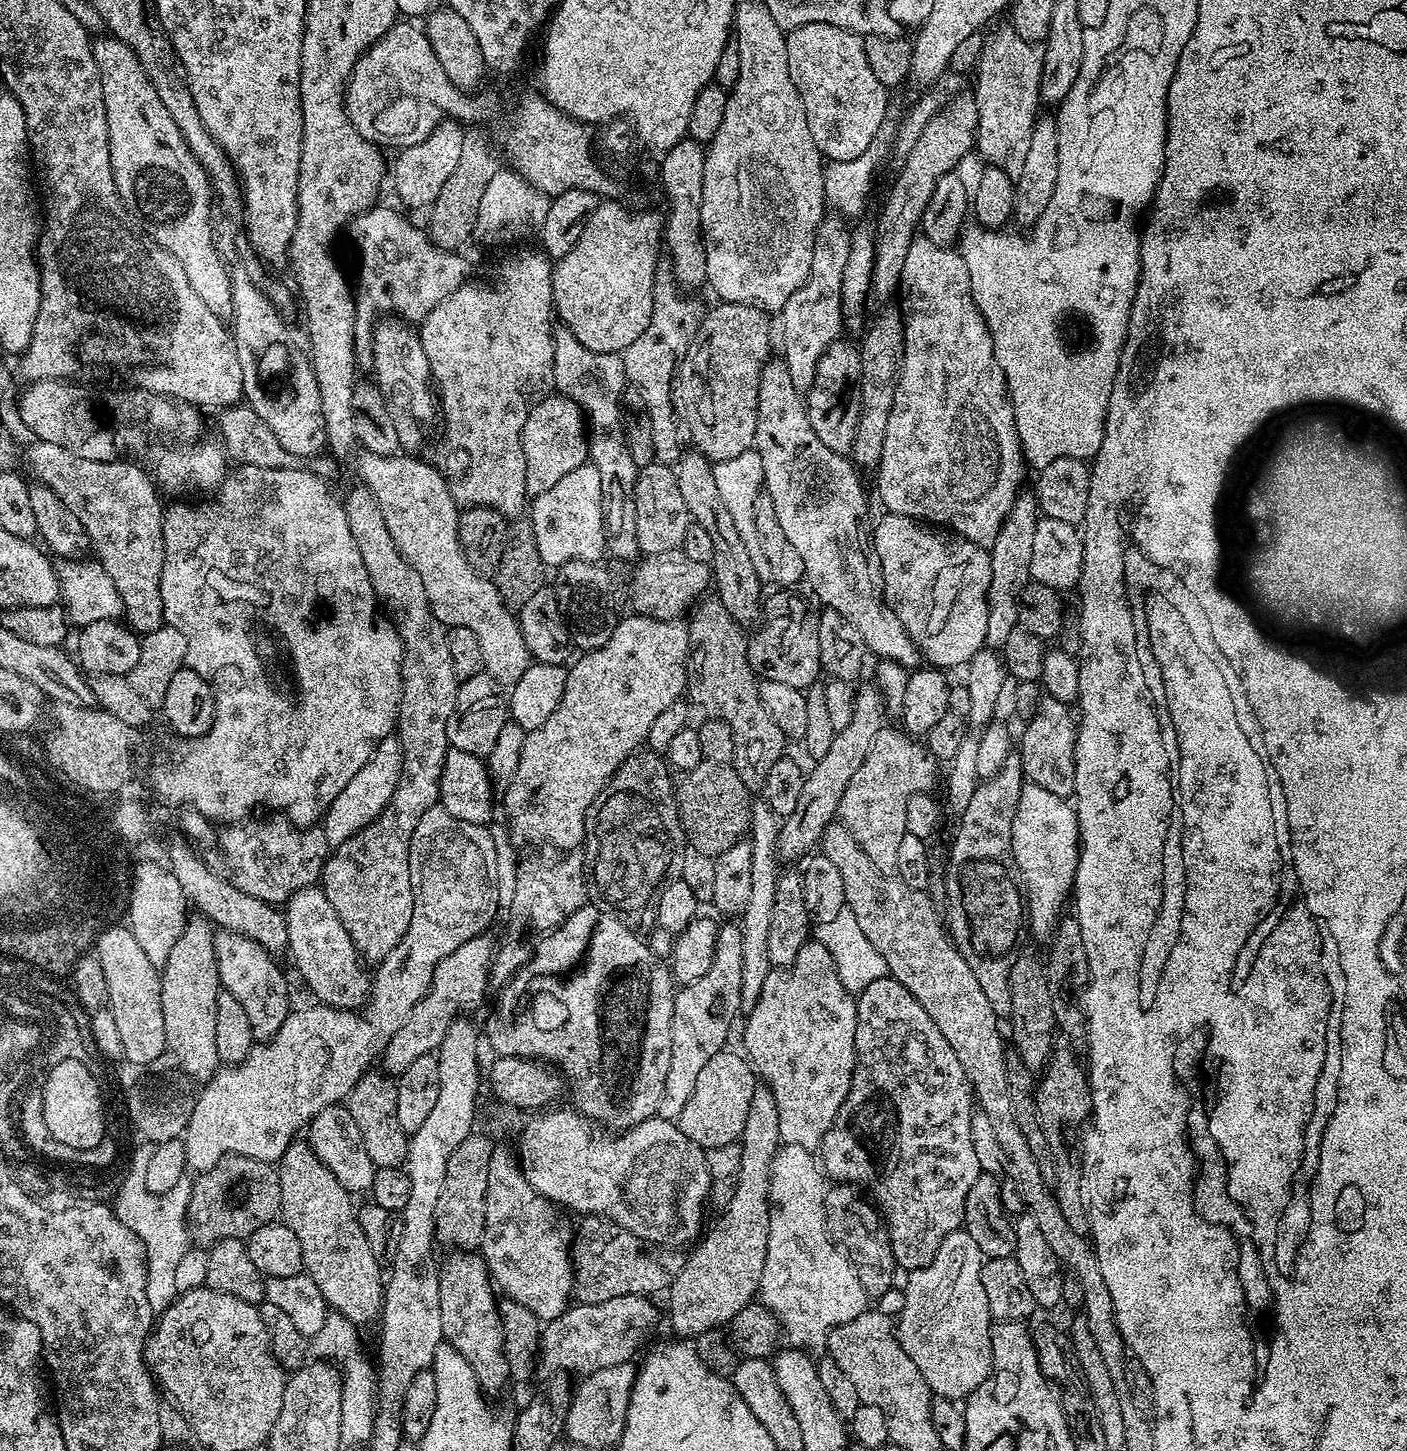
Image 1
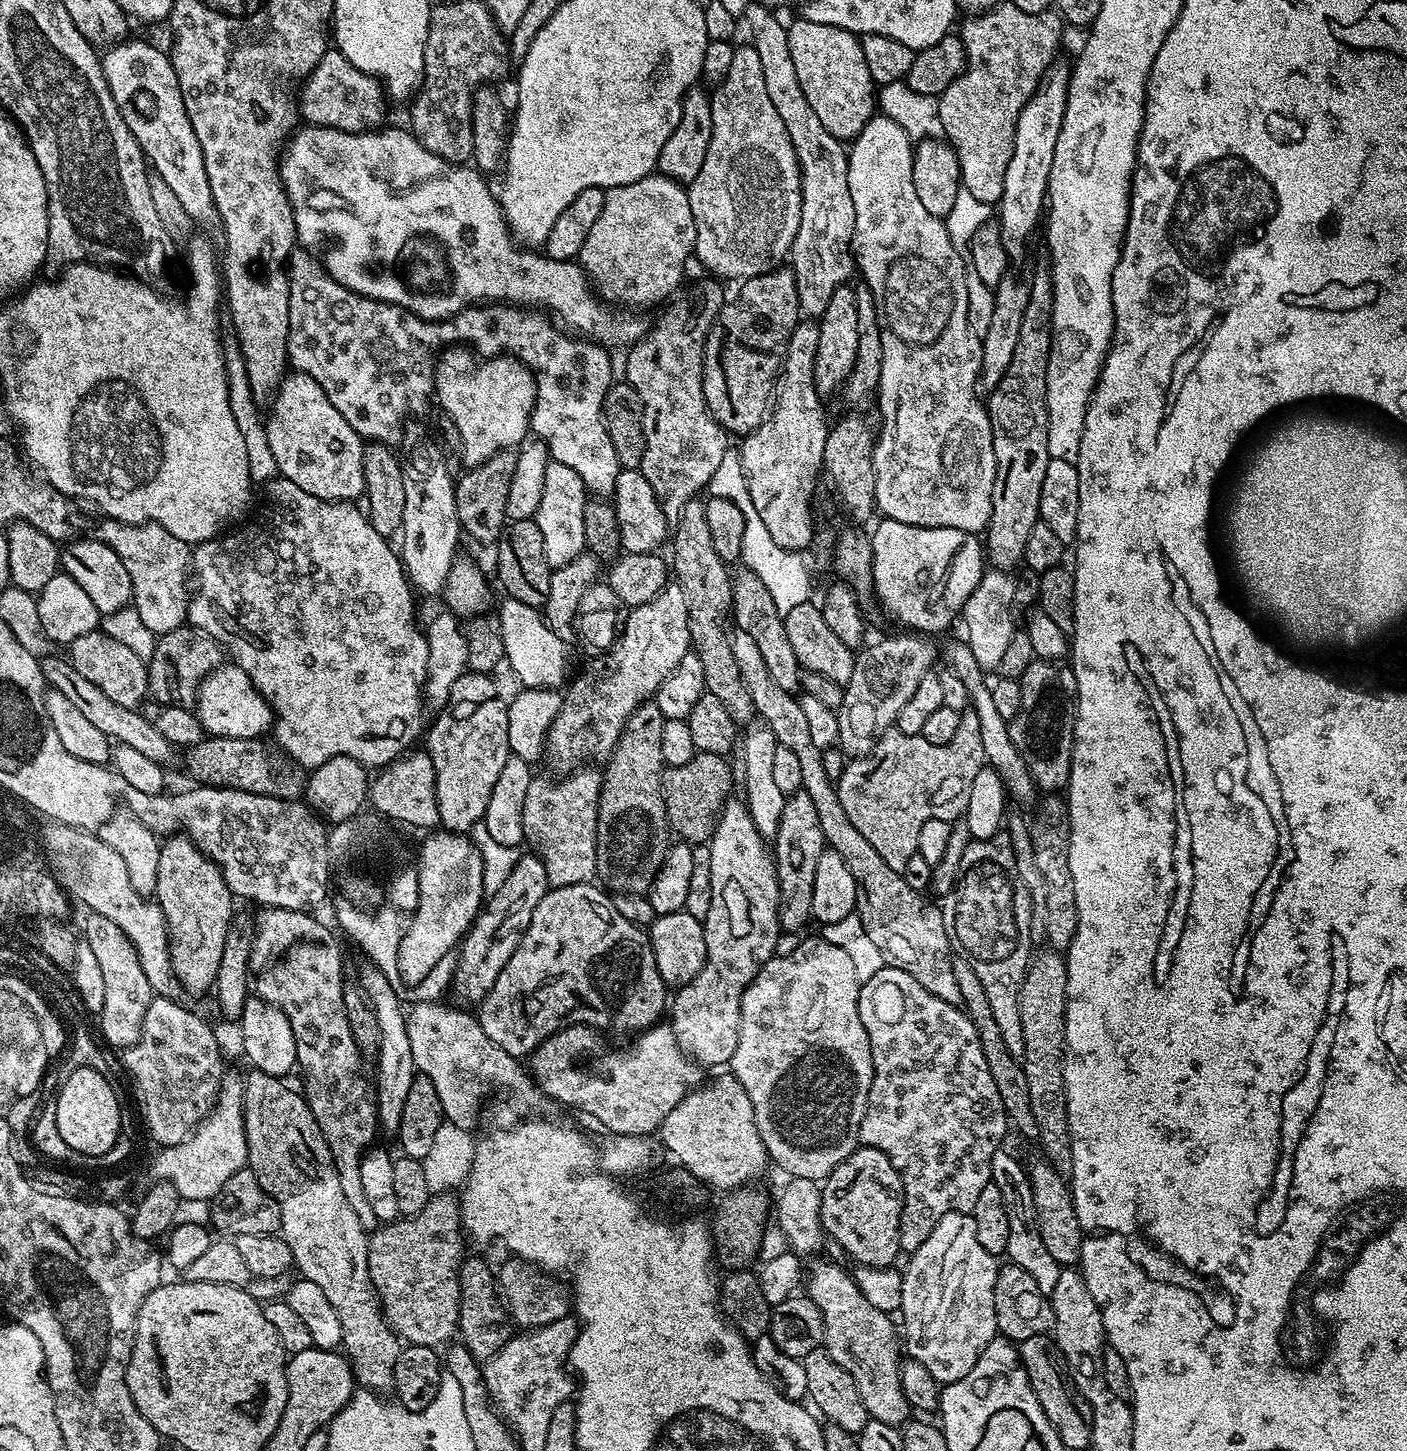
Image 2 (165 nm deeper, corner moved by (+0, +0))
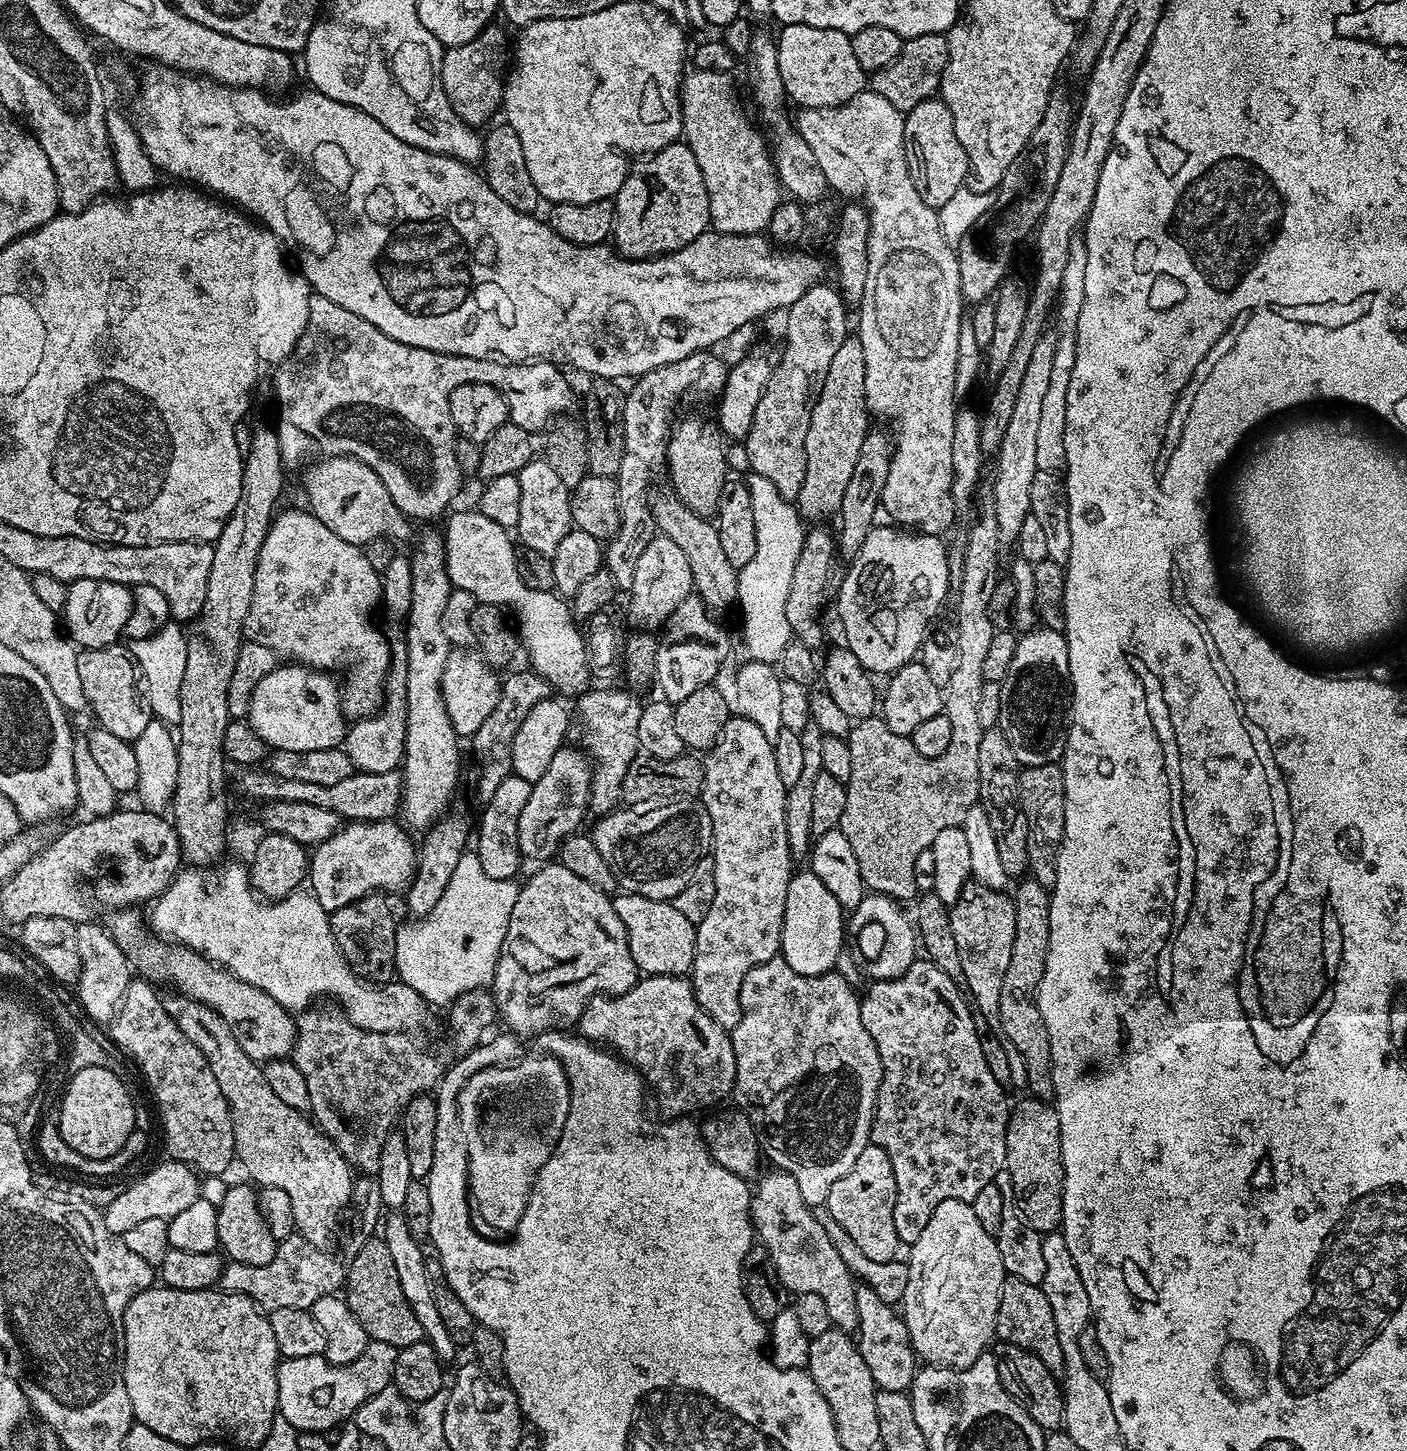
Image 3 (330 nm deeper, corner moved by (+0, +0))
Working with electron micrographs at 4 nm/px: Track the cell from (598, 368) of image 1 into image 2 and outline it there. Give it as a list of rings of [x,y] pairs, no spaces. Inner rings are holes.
[[[293,251],[288,262],[288,362],[295,371],[314,378],[314,382],[326,390],[326,398],[334,402],[334,410],[338,410],[338,414],[350,422],[350,426],[361,438],[389,446],[396,446],[399,440],[401,443],[406,436],[404,419],[411,414],[412,408],[420,412],[427,406],[428,399],[433,399],[438,353],[459,342],[471,346],[484,358],[505,354],[514,356],[532,371],[536,377],[536,405],[530,421],[531,435],[544,443],[551,459],[562,462],[562,466],[570,466],[582,478],[589,493],[611,497],[622,469],[618,454],[614,454],[614,442],[610,442],[610,434],[606,434],[604,425],[604,399],[614,383],[609,349],[594,340],[561,330],[539,311],[525,310],[507,302],[485,302],[464,308],[451,320],[423,320],[396,304],[387,304],[351,292],[325,270],[319,255],[311,256],[308,252],[311,251]]]

